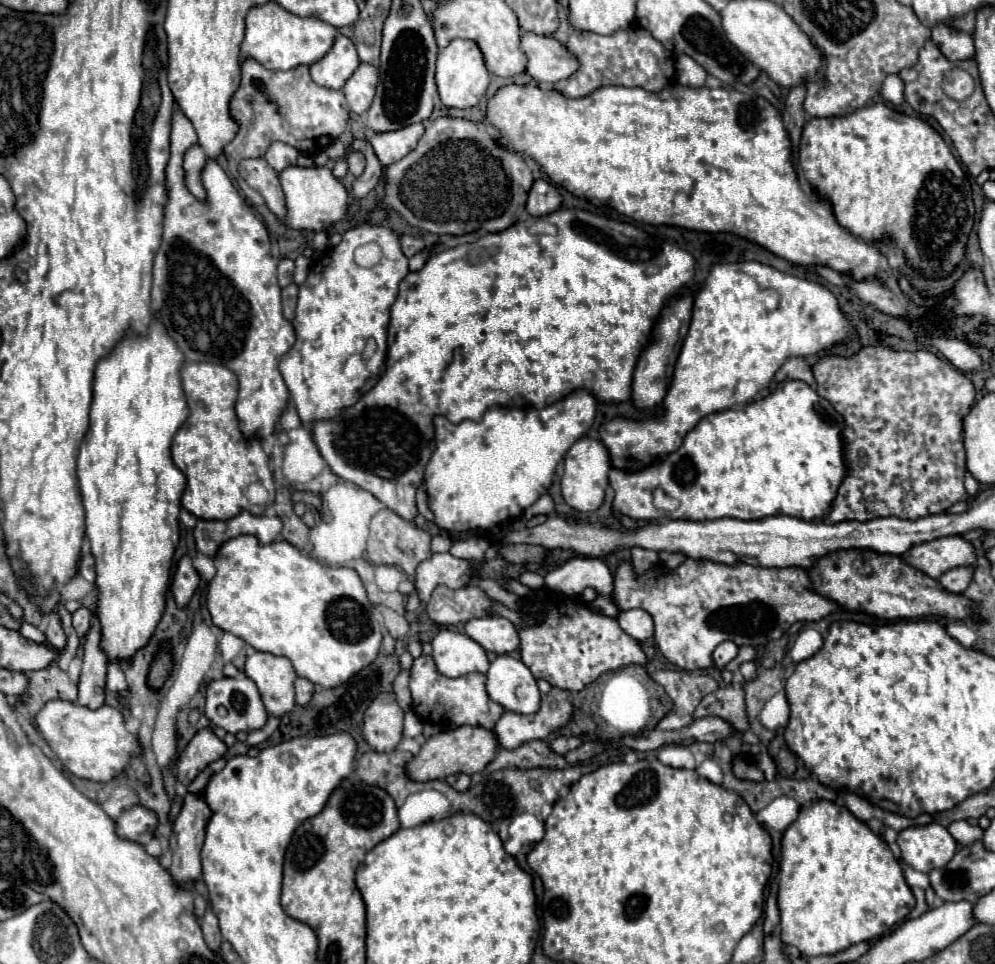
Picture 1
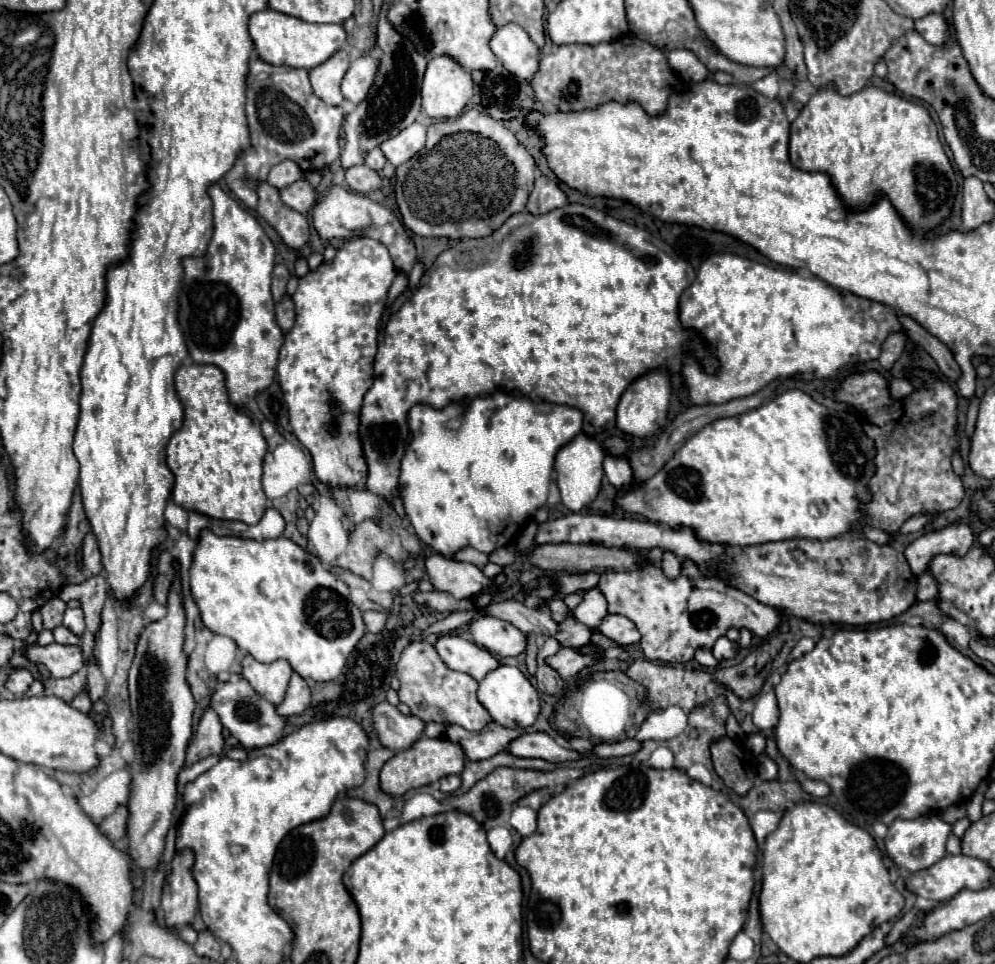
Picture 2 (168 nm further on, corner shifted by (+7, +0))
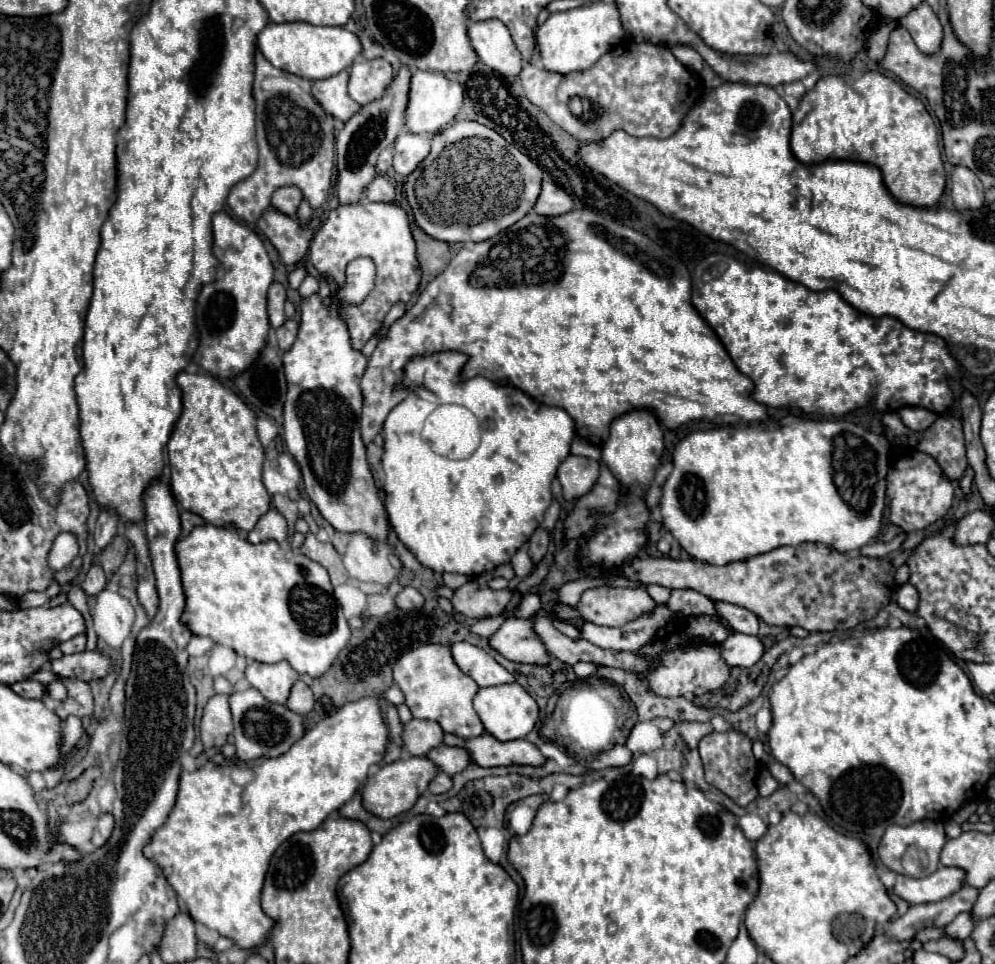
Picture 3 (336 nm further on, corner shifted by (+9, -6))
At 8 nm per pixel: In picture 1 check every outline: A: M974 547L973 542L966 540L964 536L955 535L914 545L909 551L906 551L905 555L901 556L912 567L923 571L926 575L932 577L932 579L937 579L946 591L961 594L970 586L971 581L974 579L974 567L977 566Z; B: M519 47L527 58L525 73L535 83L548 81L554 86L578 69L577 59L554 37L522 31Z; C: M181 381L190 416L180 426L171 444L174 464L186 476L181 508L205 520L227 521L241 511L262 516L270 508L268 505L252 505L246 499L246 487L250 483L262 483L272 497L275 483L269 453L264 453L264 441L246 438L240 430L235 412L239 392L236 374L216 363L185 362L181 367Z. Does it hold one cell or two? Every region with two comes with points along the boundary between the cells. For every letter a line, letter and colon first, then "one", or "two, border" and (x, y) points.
A: two, border (973, 567), (962, 565), (950, 568), (937, 579)
B: one
C: one

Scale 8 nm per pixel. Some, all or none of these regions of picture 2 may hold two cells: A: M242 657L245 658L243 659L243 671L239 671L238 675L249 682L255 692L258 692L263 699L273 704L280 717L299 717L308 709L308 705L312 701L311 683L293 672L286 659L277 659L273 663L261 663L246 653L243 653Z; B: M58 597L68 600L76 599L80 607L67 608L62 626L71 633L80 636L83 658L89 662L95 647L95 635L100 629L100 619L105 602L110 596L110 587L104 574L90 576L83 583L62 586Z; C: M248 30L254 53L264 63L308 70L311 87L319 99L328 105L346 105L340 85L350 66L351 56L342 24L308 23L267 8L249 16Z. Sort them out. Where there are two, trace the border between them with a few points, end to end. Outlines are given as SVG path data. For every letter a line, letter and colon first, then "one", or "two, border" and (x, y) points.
A: two, border (294, 672), (288, 681), (282, 701), (276, 708)
B: two, border (80, 607), (85, 624), (81, 636)
C: two, border (346, 47), (339, 48), (323, 62), (308, 70)

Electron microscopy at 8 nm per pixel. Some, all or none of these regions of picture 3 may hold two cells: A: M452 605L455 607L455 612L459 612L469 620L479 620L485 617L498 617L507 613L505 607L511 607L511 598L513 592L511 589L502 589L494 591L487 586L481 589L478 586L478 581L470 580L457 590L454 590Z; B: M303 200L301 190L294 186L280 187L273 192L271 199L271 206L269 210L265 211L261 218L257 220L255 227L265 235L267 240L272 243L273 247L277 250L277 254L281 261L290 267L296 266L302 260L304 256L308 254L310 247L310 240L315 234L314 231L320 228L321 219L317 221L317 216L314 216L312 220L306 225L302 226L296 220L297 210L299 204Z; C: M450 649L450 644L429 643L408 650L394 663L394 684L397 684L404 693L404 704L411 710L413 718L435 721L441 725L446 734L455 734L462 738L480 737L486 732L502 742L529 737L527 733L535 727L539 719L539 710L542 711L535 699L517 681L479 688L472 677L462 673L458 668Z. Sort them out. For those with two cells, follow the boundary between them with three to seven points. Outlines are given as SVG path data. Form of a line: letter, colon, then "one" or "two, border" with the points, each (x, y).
A: one
B: two, border (271, 206), (279, 212), (295, 218)
C: two, border (479, 688), (472, 698), (471, 704), (480, 718), (485, 732)

